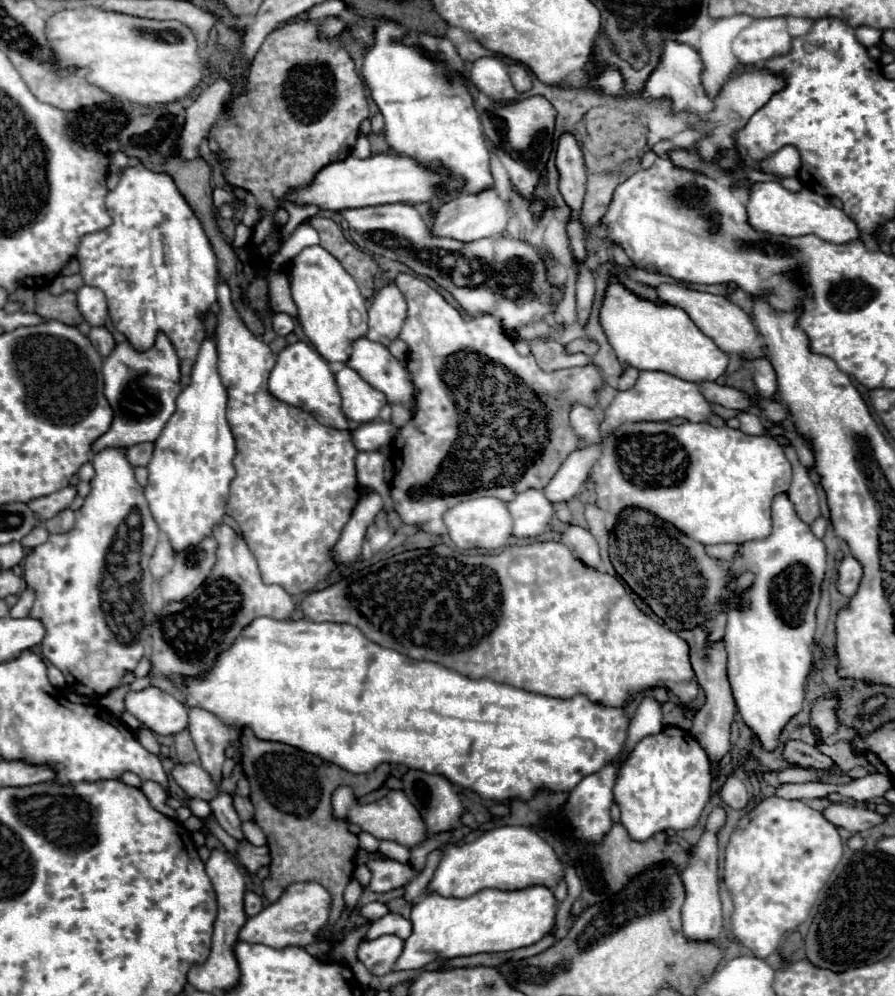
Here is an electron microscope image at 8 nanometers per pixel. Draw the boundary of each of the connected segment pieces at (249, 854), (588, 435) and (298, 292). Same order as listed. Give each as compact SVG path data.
M241 842L239 844L239 852L237 852L237 860L239 864L243 864L249 872L257 872L261 866L267 866L271 862L269 856L269 848L267 846L253 846L249 842Z
M575 404L571 410L571 424L575 428L575 432L581 436L579 446L587 446L593 442L601 442L601 434L599 434L599 422L597 422L597 410L585 408L581 404Z
M311 246L311 248L301 250L301 254L293 258L291 294L293 294L293 300L299 308L299 320L301 320L303 332L307 334L311 344L317 348L317 352L327 362L347 362L351 356L351 350L353 350L351 348L353 342L367 334L367 306L365 306L365 298L359 292L359 286L347 274L347 270L341 266L341 262L337 258L333 258L321 246Z

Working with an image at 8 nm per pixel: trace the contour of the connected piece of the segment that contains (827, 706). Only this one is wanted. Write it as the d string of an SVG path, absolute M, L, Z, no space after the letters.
M833 698L817 700L815 706L813 706L811 722L815 724L815 728L819 730L821 736L829 736L837 728L837 718L835 718L835 712L833 712L835 706L837 706L837 702Z

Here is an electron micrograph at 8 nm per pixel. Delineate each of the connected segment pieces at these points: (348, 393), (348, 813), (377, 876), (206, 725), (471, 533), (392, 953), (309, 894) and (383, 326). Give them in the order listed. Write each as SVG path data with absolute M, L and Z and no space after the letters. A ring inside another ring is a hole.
M343 366L335 374L339 394L341 394L341 410L347 420L353 420L357 424L373 422L379 416L379 410L387 404L385 396L369 386L353 368Z
M339 786L333 792L333 816L341 818L349 824L357 824L363 832L373 834L377 840L393 840L407 848L413 848L427 838L425 824L423 824L419 812L409 802L409 798L405 798L405 794L401 790L391 790L385 798L381 798L377 802L361 804L349 786Z
M359 849L356 863L369 866L369 870L373 874L369 888L373 892L389 892L389 890L405 886L407 882L411 882L415 878L415 870L409 864L401 864L401 862L395 862L389 858L381 860L363 849ZM403 868L405 868L405 878L403 878Z
M191 708L189 710L189 732L191 732L191 738L197 746L199 756L201 756L201 766L213 776L215 782L219 782L221 780L221 766L223 766L223 760L225 760L225 748L229 748L231 743L240 743L240 750L242 750L241 730L235 728L235 726L223 724L215 714L211 714L207 710Z
M475 498L469 502L461 502L445 512L445 524L449 528L449 538L453 544L461 550L467 548L487 548L497 550L507 544L511 538L511 514L507 510L507 504L497 498Z
M379 936L375 940L361 940L357 948L357 958L373 976L385 976L393 970L399 954L403 950L403 940L397 936Z
M303 882L303 884L291 884L283 896L269 904L261 914L247 918L239 932L239 940L251 942L251 944L265 944L271 948L287 948L287 946L307 946L321 936L321 928L329 920L329 906L331 898L329 892L315 882Z
M391 280L383 290L379 290L373 298L373 304L369 308L369 334L367 338L373 342L379 342L383 346L389 346L403 326L407 314L407 304L403 300L403 294Z

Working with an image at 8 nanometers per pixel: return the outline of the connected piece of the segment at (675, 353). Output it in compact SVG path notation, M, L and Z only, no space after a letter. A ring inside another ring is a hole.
M611 278L609 282L601 306L601 326L617 352L619 362L637 370L661 370L689 382L713 382L725 372L729 362L727 354L719 350L681 308L641 300L623 288L617 278Z

